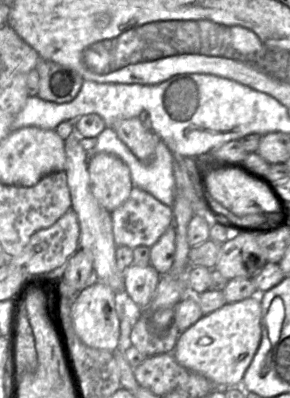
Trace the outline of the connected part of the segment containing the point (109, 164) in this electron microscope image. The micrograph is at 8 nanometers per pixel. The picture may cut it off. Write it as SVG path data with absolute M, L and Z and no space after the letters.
M98 153L88 161L90 189L96 200L108 212L120 207L133 188L128 166L118 157Z

